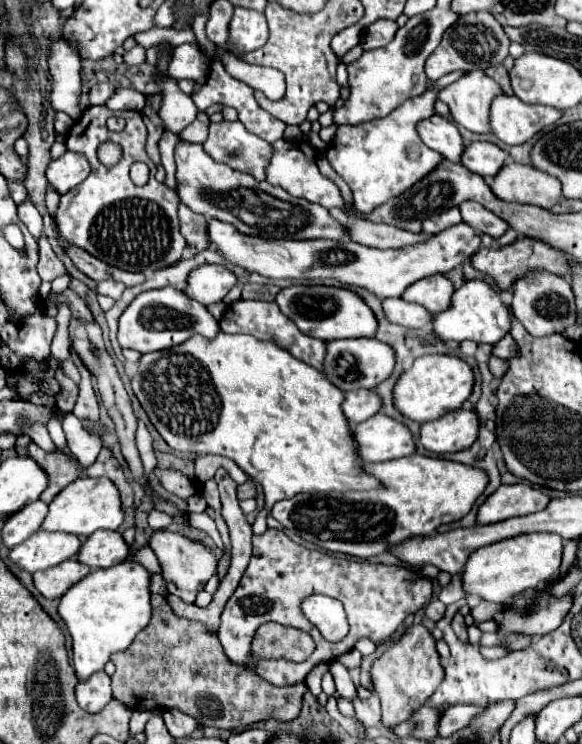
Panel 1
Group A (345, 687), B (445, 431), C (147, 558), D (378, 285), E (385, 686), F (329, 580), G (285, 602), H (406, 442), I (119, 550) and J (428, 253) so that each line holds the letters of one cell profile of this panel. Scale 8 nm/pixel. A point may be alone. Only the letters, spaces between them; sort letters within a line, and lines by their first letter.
A
B
C
D J
E
F G
H
I

